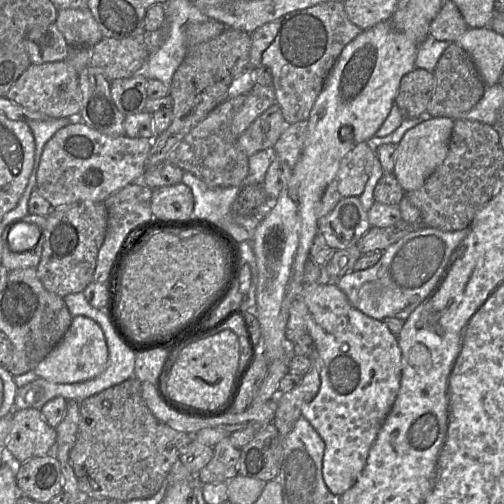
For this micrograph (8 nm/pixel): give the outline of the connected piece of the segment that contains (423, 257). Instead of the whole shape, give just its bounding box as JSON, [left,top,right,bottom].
[336,227,468,321]

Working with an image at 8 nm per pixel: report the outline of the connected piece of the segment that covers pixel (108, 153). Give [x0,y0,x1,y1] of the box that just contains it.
[36,122,152,209]

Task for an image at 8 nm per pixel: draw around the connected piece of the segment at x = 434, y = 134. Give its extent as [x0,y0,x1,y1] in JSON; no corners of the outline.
[394,117,454,192]

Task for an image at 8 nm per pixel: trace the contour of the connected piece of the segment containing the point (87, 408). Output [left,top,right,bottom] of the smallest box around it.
[69,377,193,502]

